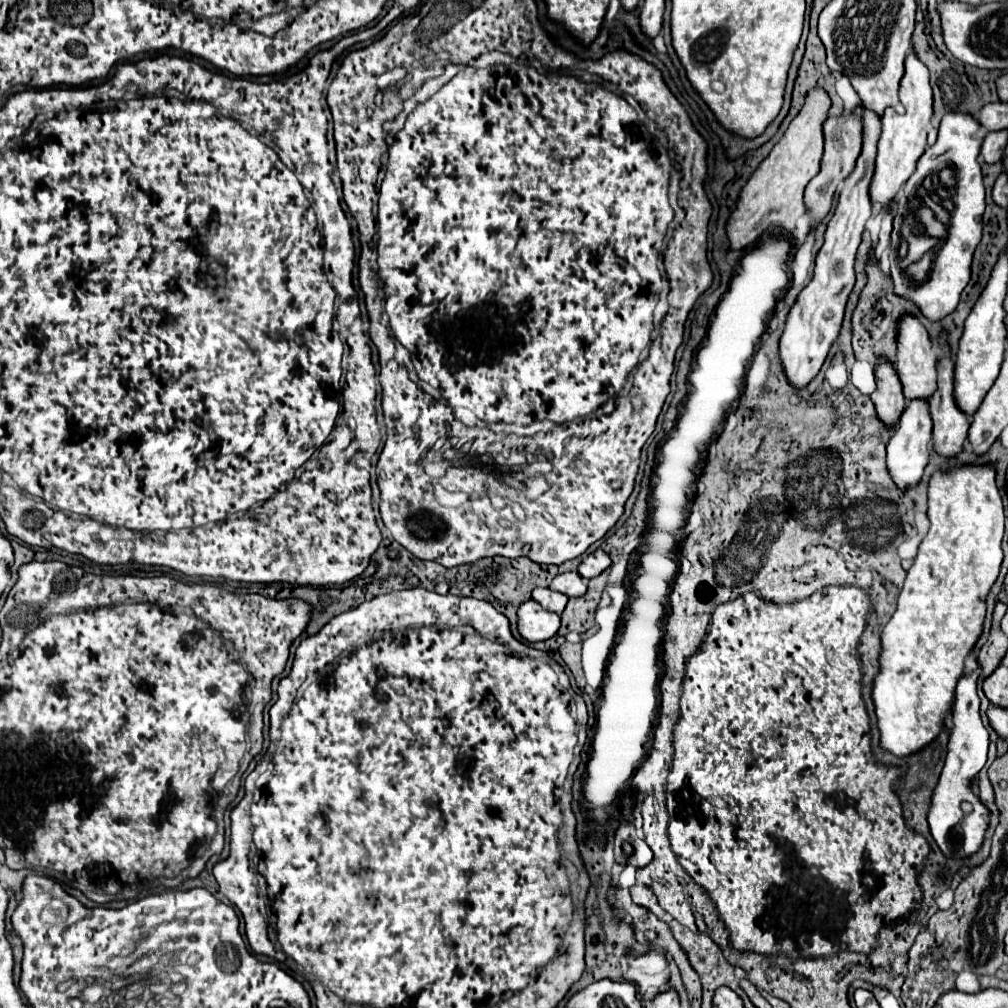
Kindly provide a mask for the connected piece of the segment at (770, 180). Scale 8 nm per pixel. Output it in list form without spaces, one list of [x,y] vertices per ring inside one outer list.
[[[815,87],[807,93],[805,105],[799,115],[791,121],[789,129],[781,141],[771,149],[769,157],[753,171],[749,181],[743,185],[737,199],[735,211],[727,219],[727,239],[729,251],[741,249],[741,237],[747,235],[765,235],[777,231],[793,231],[795,221],[805,213],[803,191],[807,183],[819,173],[819,163],[823,155],[823,121],[831,107],[831,97],[825,89]]]

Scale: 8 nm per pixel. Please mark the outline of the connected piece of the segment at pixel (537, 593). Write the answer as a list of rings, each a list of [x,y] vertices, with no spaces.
[[[537,587],[537,589],[533,589],[533,599],[535,599],[537,603],[541,603],[543,609],[555,611],[557,615],[561,615],[563,609],[565,609],[565,605],[567,605],[567,595],[555,593],[555,591],[547,589],[547,587]]]

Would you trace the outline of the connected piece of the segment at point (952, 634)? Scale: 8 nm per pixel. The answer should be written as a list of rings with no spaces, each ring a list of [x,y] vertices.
[[[987,465],[987,467],[959,467],[959,469],[949,471],[949,473],[937,471],[931,477],[931,483],[929,483],[929,513],[927,515],[929,515],[931,527],[929,527],[927,535],[923,537],[923,541],[919,545],[919,553],[915,557],[915,563],[907,571],[907,579],[905,579],[903,591],[899,593],[899,599],[897,599],[897,611],[893,613],[891,621],[885,625],[885,629],[881,633],[879,671],[877,671],[875,679],[873,679],[873,693],[871,693],[873,705],[875,705],[875,715],[877,715],[877,727],[879,727],[879,735],[881,735],[879,737],[879,745],[881,745],[881,749],[893,753],[895,757],[909,757],[909,755],[925,749],[929,743],[933,743],[939,737],[939,733],[945,727],[947,715],[953,711],[955,687],[957,687],[959,677],[963,675],[965,657],[971,653],[971,649],[975,647],[975,643],[979,641],[979,637],[983,633],[983,621],[985,621],[985,613],[987,613],[985,601],[987,601],[987,595],[989,595],[993,583],[999,577],[999,569],[1001,569],[1001,561],[1003,561],[1001,539],[1003,539],[1005,515],[1003,515],[1003,501],[1001,501],[1001,495],[997,491],[997,485],[995,485],[995,469],[991,465]]]

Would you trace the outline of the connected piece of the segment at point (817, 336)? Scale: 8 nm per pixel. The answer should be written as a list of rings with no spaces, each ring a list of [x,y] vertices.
[[[865,109],[863,125],[865,125],[863,127],[863,151],[857,159],[853,173],[843,183],[837,209],[825,231],[825,243],[817,253],[815,275],[809,281],[809,285],[799,293],[797,301],[793,303],[793,307],[787,315],[785,331],[779,341],[779,361],[783,365],[783,373],[793,389],[807,387],[813,381],[813,377],[819,373],[819,369],[829,353],[831,343],[839,335],[845,303],[855,285],[853,261],[855,261],[855,251],[861,243],[861,233],[865,229],[865,221],[871,215],[871,199],[867,195],[867,187],[871,183],[871,175],[875,169],[877,141],[881,135],[881,119],[873,111]]]

